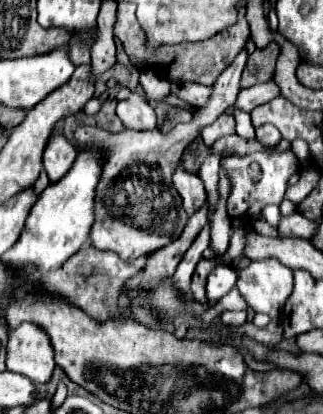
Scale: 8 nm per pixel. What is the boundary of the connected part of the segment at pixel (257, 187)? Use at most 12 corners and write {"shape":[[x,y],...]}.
{"shape":[[269,147],[221,167],[231,181],[227,213],[255,217],[279,205],[299,173],[291,149]]}

